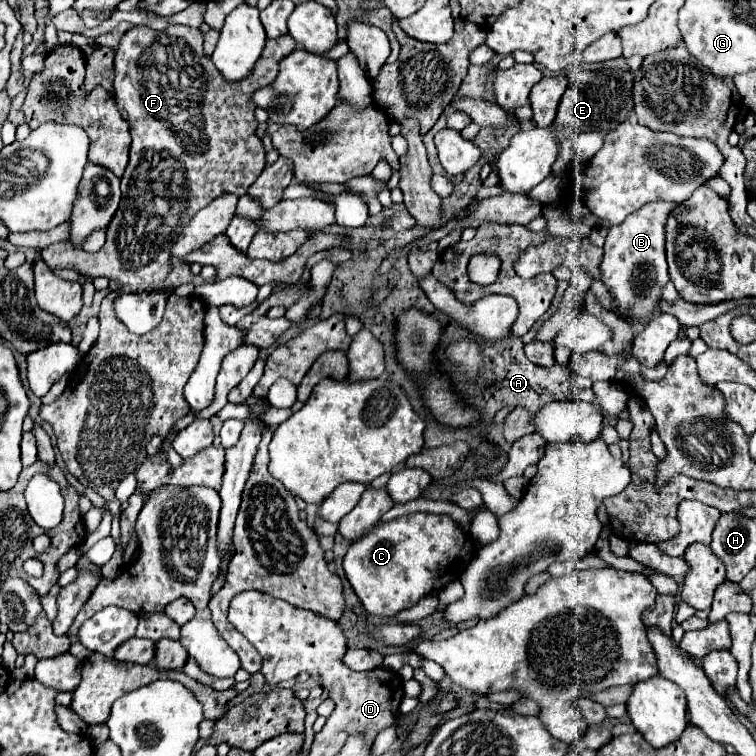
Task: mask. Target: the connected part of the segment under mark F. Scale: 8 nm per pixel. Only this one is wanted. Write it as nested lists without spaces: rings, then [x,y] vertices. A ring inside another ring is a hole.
[[[168,25],[162,31],[132,27],[122,35],[116,47],[116,75],[112,85],[118,109],[130,123],[132,133],[130,163],[122,175],[122,191],[128,191],[128,195],[120,201],[120,207],[108,225],[106,243],[100,251],[88,253],[70,241],[60,241],[42,249],[42,259],[48,267],[68,267],[84,277],[88,275],[92,279],[106,277],[110,281],[120,281],[126,291],[160,293],[168,273],[172,271],[172,245],[176,243],[180,229],[184,229],[184,225],[188,225],[188,221],[218,195],[244,195],[266,167],[264,147],[256,135],[256,105],[250,101],[250,95],[276,79],[278,61],[296,49],[296,41],[292,41],[288,33],[276,39],[266,39],[260,61],[256,61],[256,69],[252,69],[244,81],[224,81],[220,71],[212,65],[212,59],[204,53],[202,43],[204,33],[186,25]]]

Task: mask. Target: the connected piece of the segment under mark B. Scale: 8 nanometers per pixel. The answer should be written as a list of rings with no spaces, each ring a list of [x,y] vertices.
[[[656,201],[648,203],[624,225],[616,225],[608,231],[606,243],[604,243],[604,259],[600,263],[600,277],[604,285],[608,285],[608,291],[612,293],[616,307],[630,315],[620,315],[620,319],[628,321],[630,325],[646,325],[654,313],[660,309],[662,301],[662,289],[670,281],[668,277],[668,263],[666,263],[666,251],[664,251],[664,225],[666,217],[672,211],[674,203]]]

